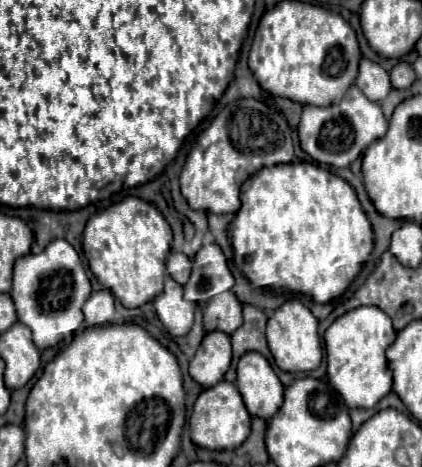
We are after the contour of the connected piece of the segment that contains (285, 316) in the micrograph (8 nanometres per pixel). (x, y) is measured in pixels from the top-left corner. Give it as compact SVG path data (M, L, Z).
M289 300L273 312L267 322L267 344L275 364L283 372L311 372L321 364L323 358L317 334L317 318L299 300Z

